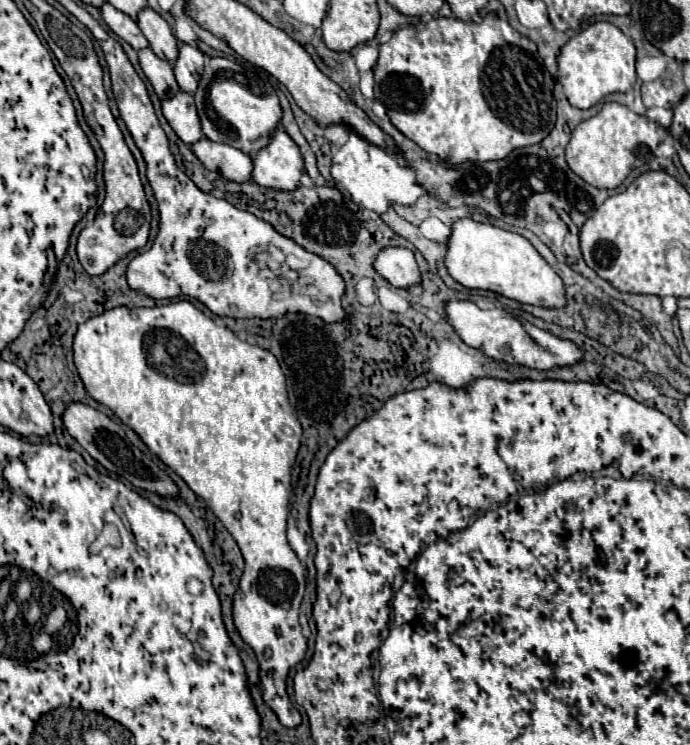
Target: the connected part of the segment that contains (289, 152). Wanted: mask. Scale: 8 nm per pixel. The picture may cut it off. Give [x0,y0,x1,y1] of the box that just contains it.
[253,127,303,191]

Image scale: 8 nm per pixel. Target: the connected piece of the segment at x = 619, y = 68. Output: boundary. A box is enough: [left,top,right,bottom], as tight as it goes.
[557,21,635,109]

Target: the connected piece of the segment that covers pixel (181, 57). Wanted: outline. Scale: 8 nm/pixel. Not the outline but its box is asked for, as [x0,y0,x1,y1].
[173,43,205,93]

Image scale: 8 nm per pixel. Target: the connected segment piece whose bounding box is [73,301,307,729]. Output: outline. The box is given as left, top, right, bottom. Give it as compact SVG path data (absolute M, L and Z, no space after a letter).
M177 301L177 303L163 305L163 307L153 307L153 309L149 309L149 307L141 307L141 309L115 307L111 311L97 315L97 317L91 317L83 325L79 325L79 329L77 329L75 343L73 343L73 361L75 361L75 367L79 371L79 377L85 383L87 393L95 401L109 407L127 427L131 427L141 437L141 441L151 449L151 453L155 453L167 467L171 467L189 485L189 489L207 503L207 507L215 513L215 517L225 525L225 529L237 541L237 545L245 557L245 571L243 571L243 577L239 583L239 591L233 597L233 621L235 621L235 627L237 627L241 639L257 655L257 661L261 667L261 683L263 683L265 703L275 711L281 725L285 725L289 729L297 727L301 723L301 715L293 707L293 703L285 691L285 679L289 675L289 669L293 665L297 665L305 657L305 651L307 651L307 639L303 637L301 625L299 625L299 607L301 607L303 593L305 593L305 569L301 573L301 561L297 559L295 551L287 543L287 513L289 513L287 507L289 507L289 497L291 497L291 465L295 463L295 455L299 449L301 427L299 427L299 421L295 419L295 411L287 399L285 375L283 375L275 355L261 349L259 345L249 345L249 343L241 341L227 327L215 325L213 319L209 319L203 311L199 311L189 301Z

